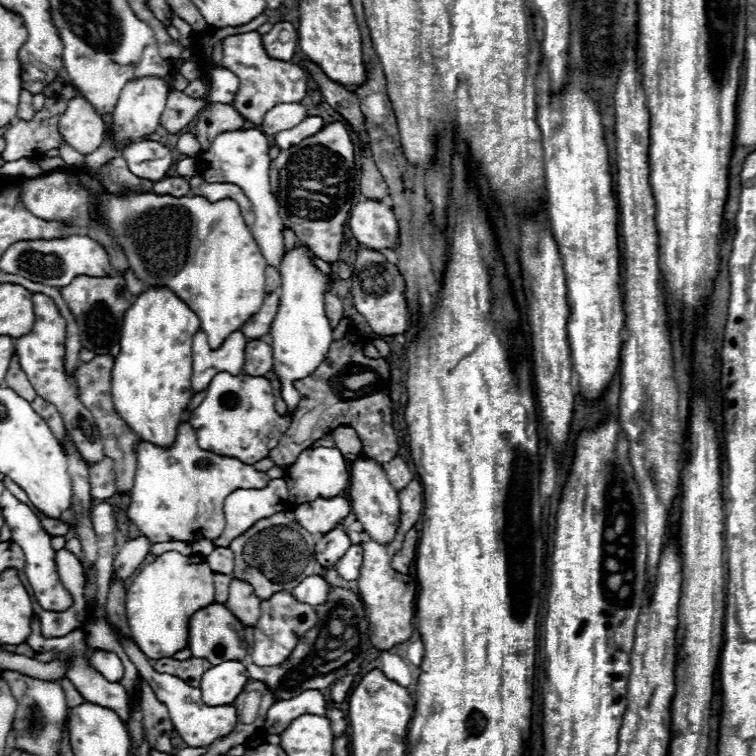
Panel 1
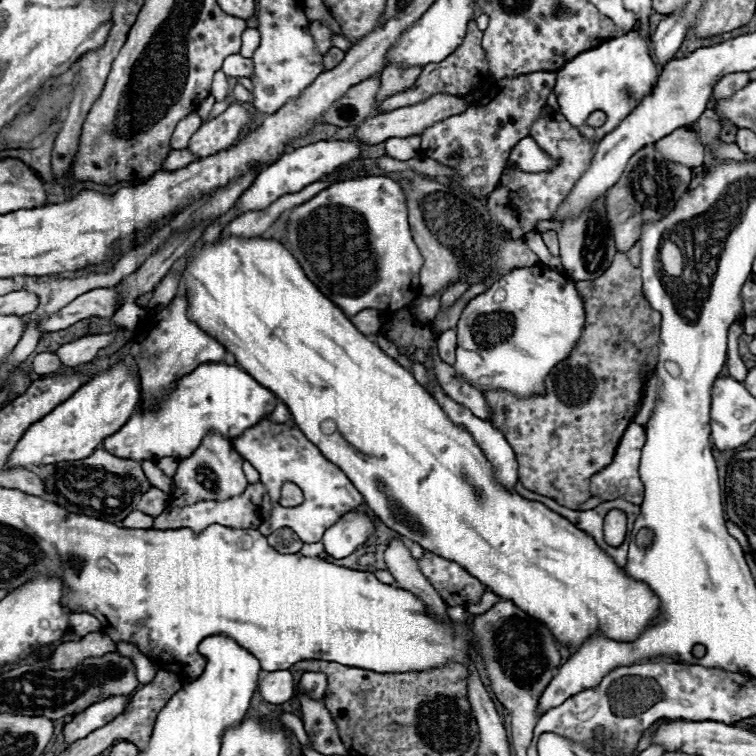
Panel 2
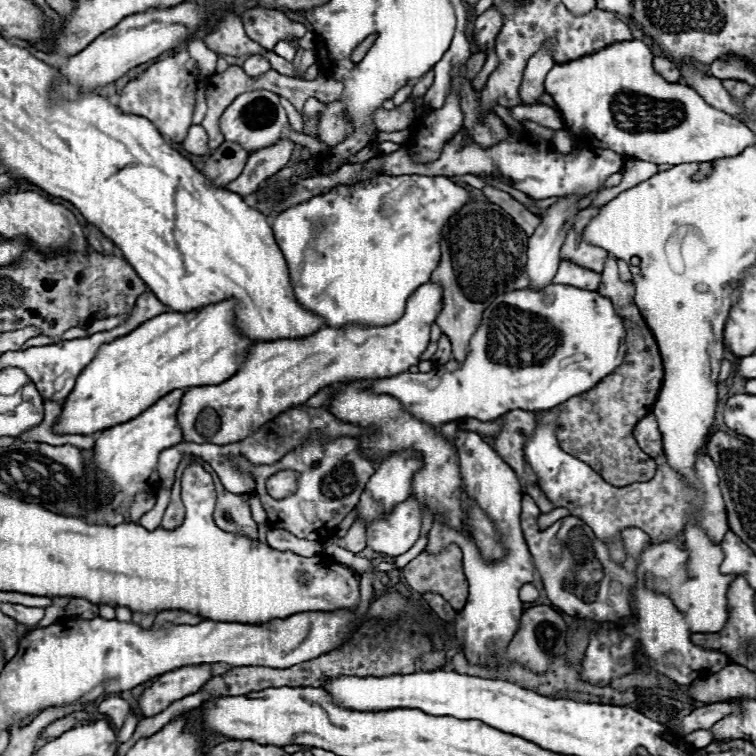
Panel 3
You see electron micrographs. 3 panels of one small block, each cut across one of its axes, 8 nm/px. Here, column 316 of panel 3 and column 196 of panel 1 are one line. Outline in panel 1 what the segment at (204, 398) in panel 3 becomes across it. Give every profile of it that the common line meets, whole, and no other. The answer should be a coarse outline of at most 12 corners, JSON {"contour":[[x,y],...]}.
{"contour":[[236,330],[218,350],[206,334],[192,336],[192,388],[218,372],[240,374],[248,338]]}

